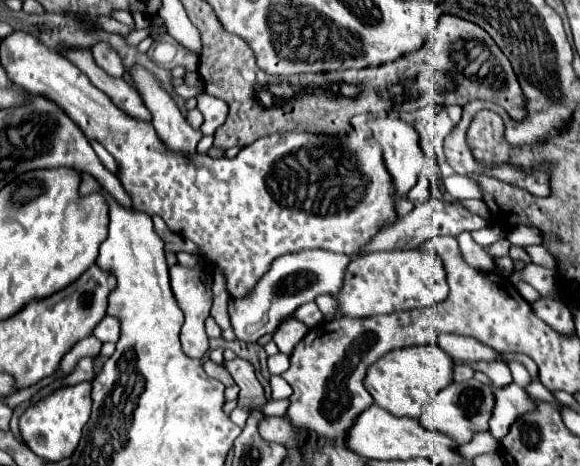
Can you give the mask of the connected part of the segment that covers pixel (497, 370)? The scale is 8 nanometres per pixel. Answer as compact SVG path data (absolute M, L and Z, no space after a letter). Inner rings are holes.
M476 362L476 364L470 364L474 370L482 370L494 388L504 388L506 384L512 382L512 374L510 374L510 368L504 364L504 362Z

